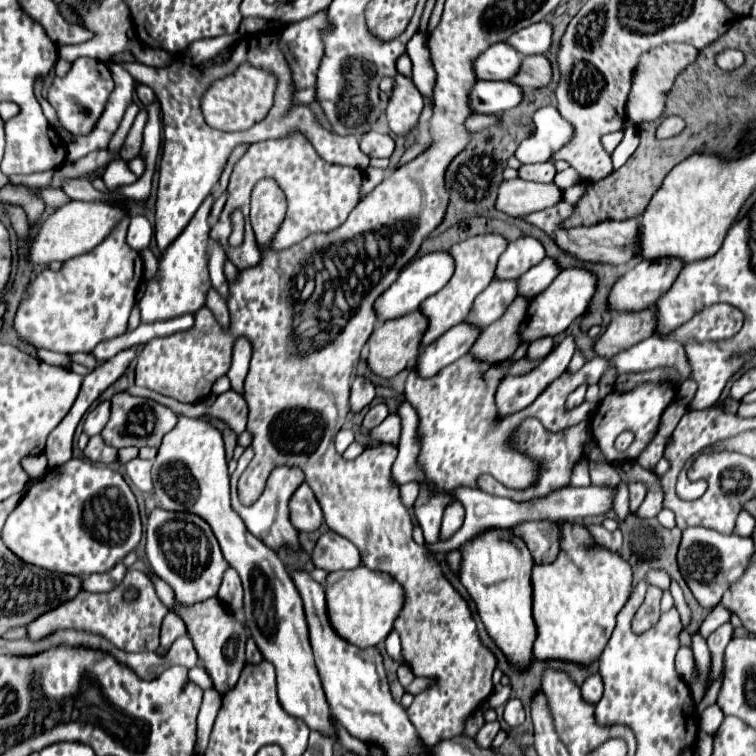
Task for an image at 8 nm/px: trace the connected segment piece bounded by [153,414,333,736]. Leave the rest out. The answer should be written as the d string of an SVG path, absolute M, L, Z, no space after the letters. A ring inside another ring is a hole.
M179 414L175 428L163 436L159 446L159 454L153 464L153 486L155 498L163 510L185 510L201 516L211 526L225 560L241 576L245 588L245 624L251 630L251 638L255 640L263 658L275 666L279 700L285 712L301 718L311 730L333 736L329 704L313 664L301 596L297 596L297 588L289 580L289 572L285 570L277 552L257 540L245 528L241 516L237 516L237 512L231 508L227 460L219 430L203 418L187 418Z

